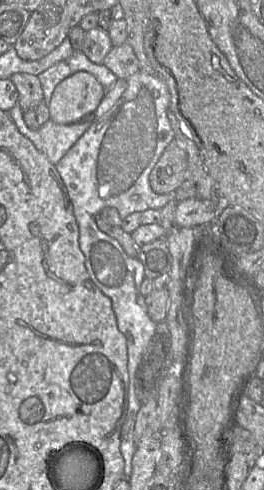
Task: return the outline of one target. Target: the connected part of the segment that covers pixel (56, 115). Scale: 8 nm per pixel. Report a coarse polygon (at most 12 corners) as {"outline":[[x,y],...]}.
{"outline":[[90,72],[61,81],[50,120],[73,124],[96,111],[105,90]]}

